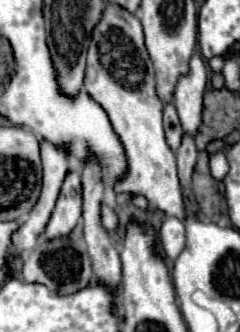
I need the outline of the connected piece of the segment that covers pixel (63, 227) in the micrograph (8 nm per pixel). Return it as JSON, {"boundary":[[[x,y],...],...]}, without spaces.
{"boundary":[[[68,171],[66,181],[62,183],[60,197],[52,211],[52,217],[46,225],[46,237],[68,235],[82,215],[82,187],[80,175],[76,171]]]}

